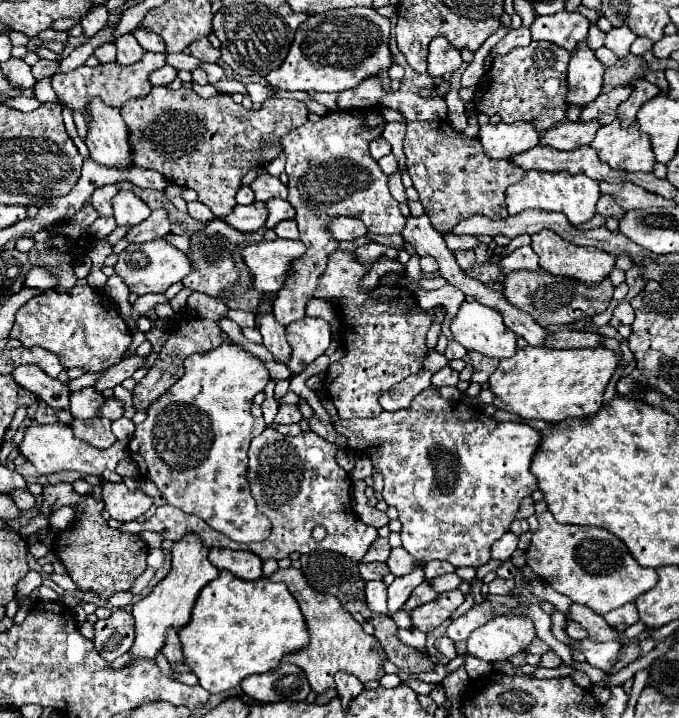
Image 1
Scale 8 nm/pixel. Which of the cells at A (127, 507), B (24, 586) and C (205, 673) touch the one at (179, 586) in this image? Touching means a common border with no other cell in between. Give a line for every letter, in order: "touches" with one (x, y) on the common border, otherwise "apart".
A: apart
B: apart
C: touches (197, 597)

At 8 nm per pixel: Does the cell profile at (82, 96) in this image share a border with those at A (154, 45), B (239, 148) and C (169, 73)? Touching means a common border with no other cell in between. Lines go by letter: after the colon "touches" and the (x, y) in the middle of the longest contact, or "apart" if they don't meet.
A: touches (155, 52)
B: touches (137, 98)
C: touches (152, 72)

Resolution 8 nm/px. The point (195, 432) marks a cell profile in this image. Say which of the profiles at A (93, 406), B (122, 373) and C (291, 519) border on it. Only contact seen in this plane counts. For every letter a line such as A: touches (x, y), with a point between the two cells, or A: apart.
A: apart
B: apart
C: touches (251, 496)

